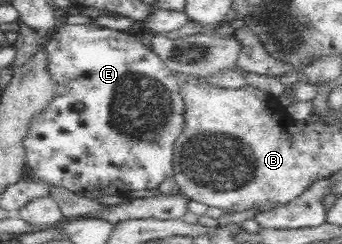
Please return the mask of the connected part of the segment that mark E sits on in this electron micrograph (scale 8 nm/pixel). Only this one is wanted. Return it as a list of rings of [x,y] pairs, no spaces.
[[[93,22],[90,24],[66,23],[56,28],[43,43],[47,47],[47,71],[51,73],[51,78],[55,79],[56,90],[51,105],[29,122],[27,138],[23,140],[23,147],[27,149],[26,164],[33,168],[35,178],[50,186],[64,188],[77,196],[91,199],[115,194],[120,196],[127,192],[135,192],[135,190],[159,188],[159,184],[173,175],[173,146],[175,146],[175,140],[183,132],[183,116],[186,112],[185,99],[183,99],[178,80],[174,77],[174,72],[159,55],[150,49],[147,42],[142,42],[138,37],[128,35],[123,31],[105,28]]]

